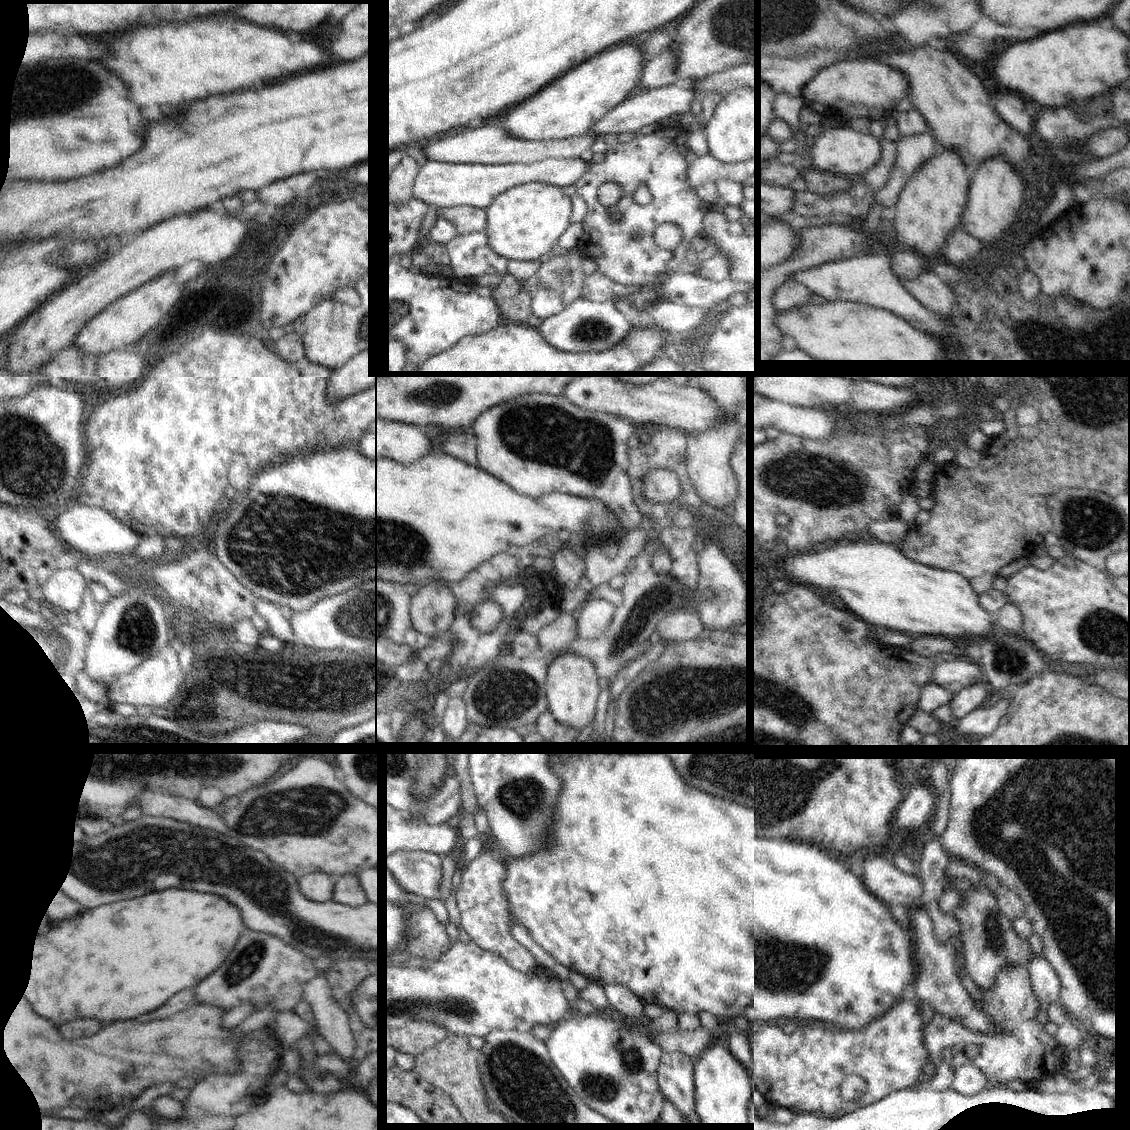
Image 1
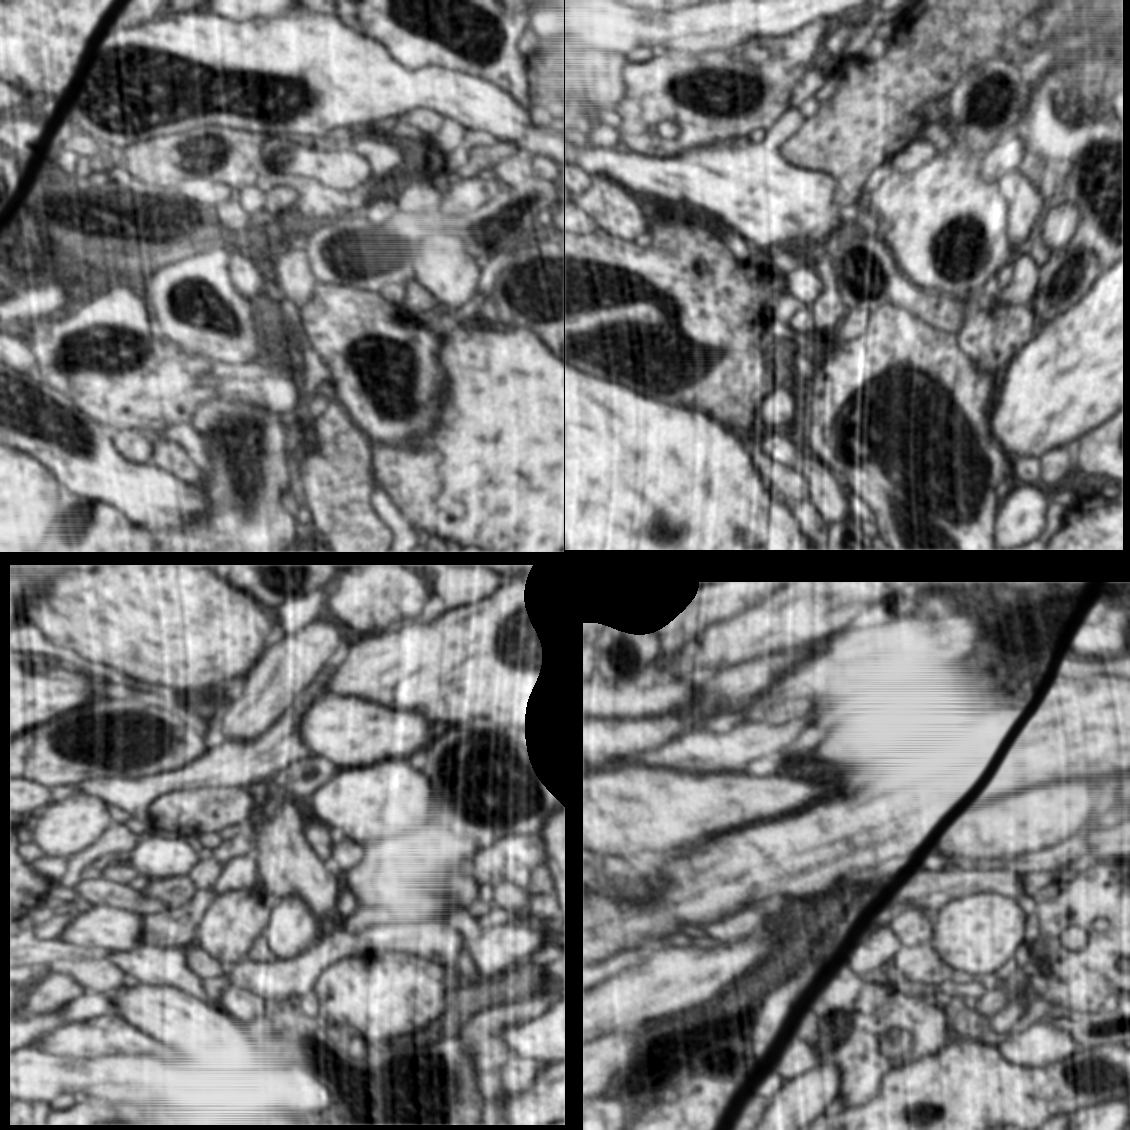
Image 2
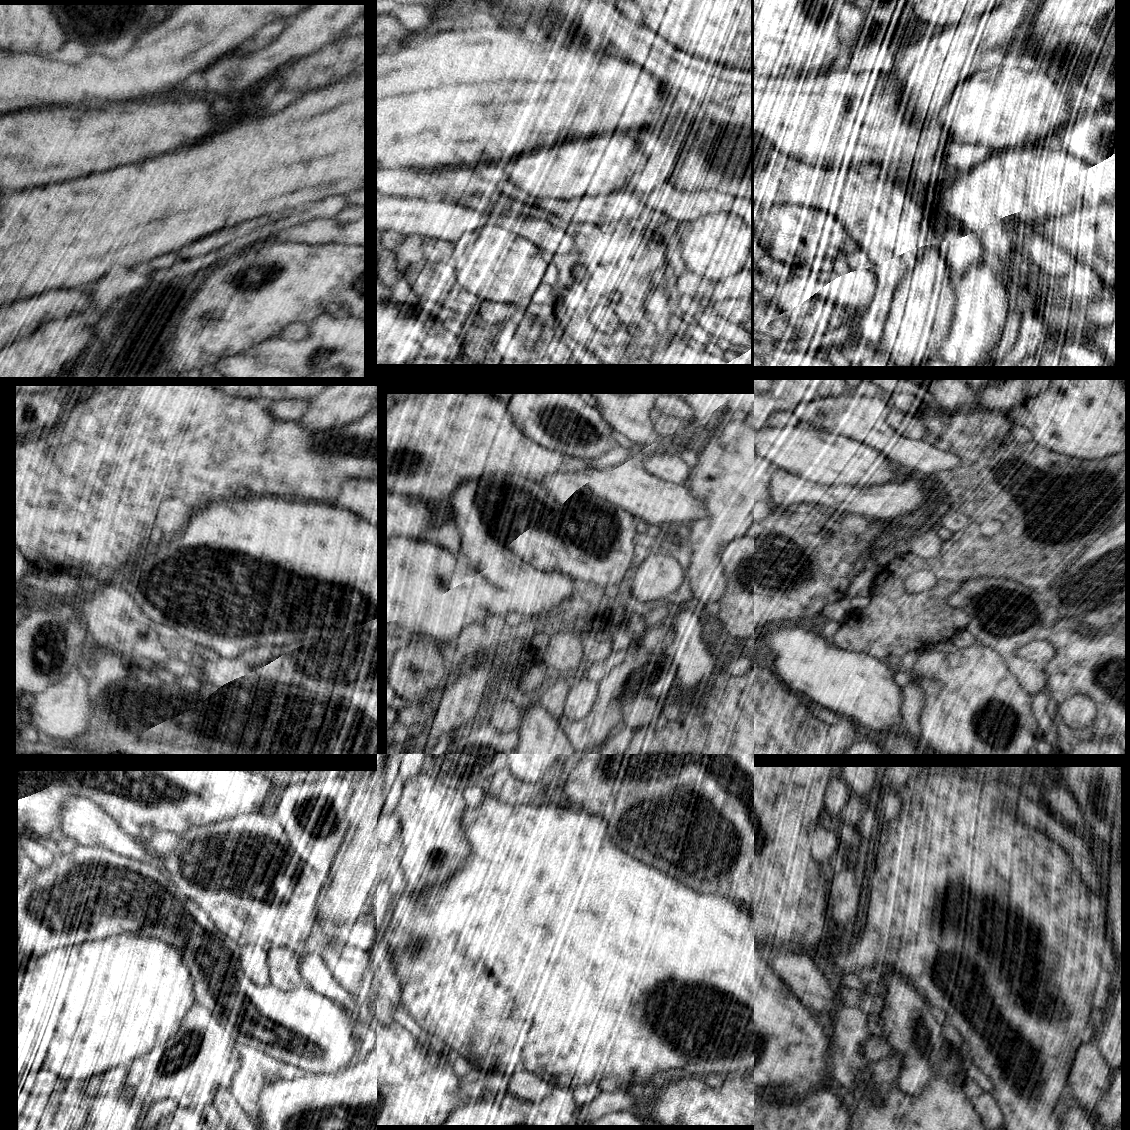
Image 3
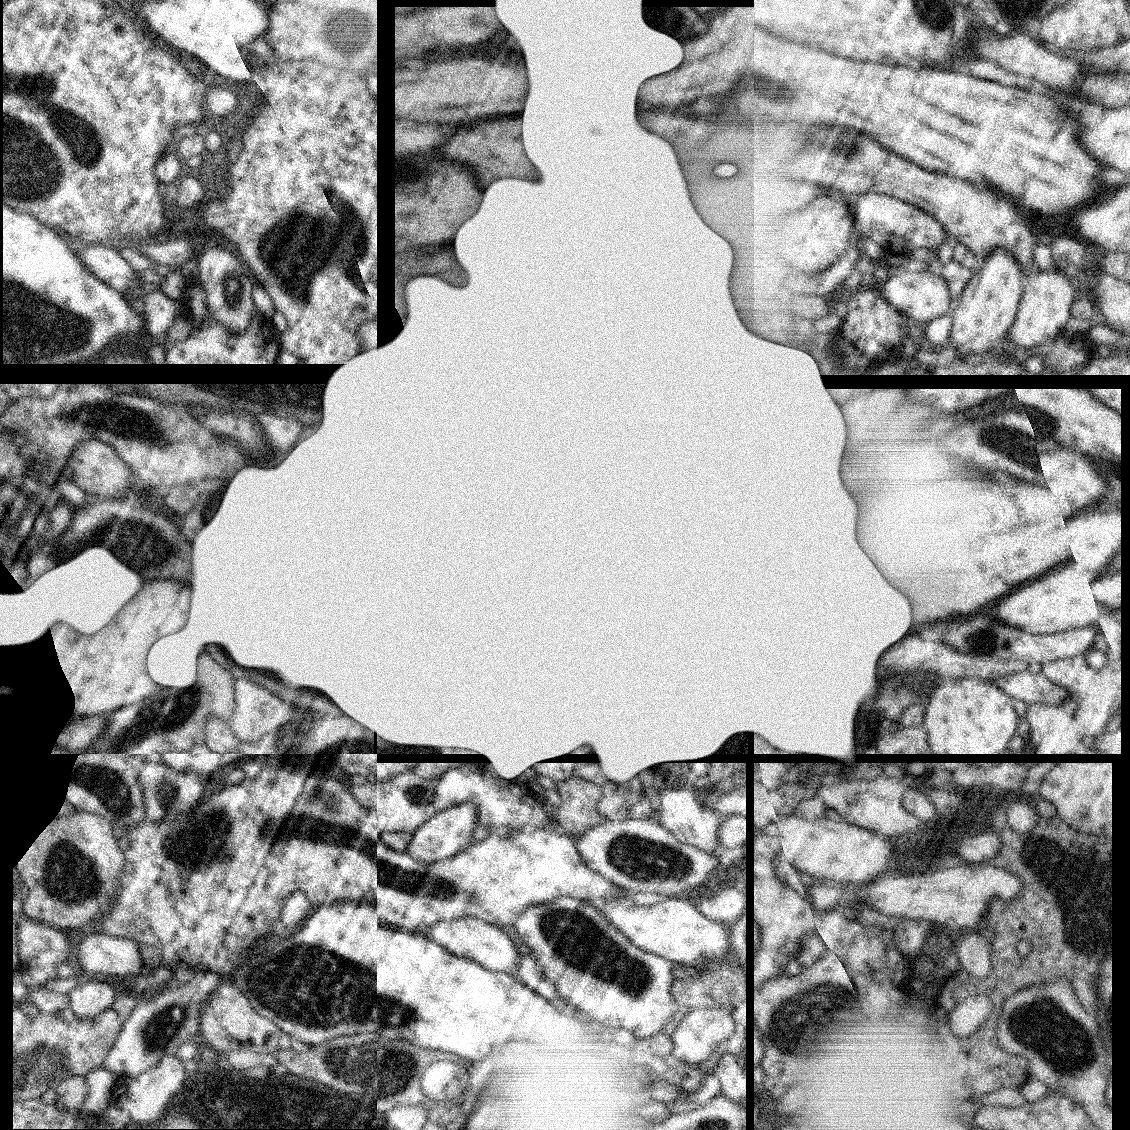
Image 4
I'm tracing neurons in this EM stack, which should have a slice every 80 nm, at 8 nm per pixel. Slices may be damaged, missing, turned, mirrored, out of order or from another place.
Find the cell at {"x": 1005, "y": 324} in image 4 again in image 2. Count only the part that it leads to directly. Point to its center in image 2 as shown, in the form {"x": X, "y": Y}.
{"x": 231, "y": 922}

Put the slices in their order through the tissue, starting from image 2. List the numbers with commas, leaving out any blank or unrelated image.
2, 1, 3, 4

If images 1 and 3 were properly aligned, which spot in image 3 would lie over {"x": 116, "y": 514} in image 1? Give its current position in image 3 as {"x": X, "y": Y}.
{"x": 33, "y": 549}

